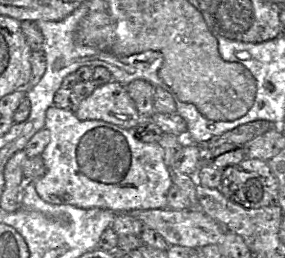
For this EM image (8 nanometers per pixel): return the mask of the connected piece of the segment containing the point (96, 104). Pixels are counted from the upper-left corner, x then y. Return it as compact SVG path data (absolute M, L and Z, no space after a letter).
M113 79L81 100L75 115L81 121L102 120L125 129L135 127L141 117L126 86Z

